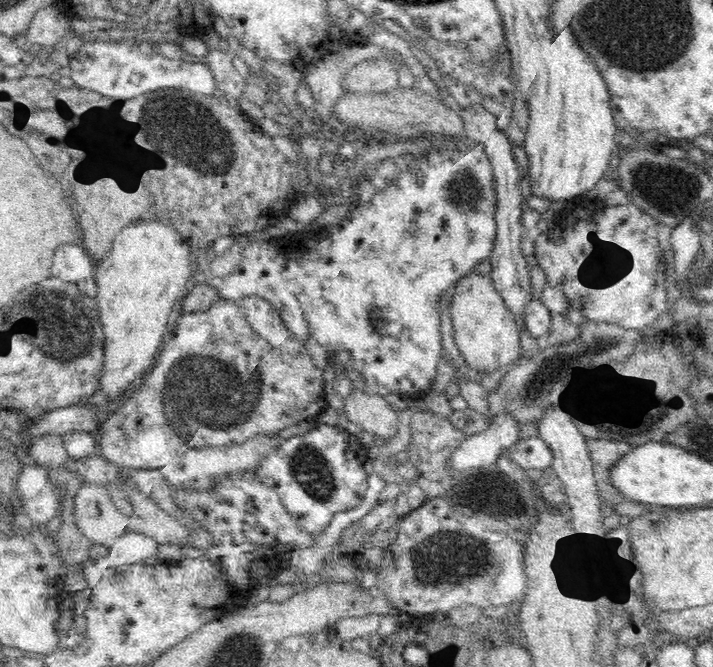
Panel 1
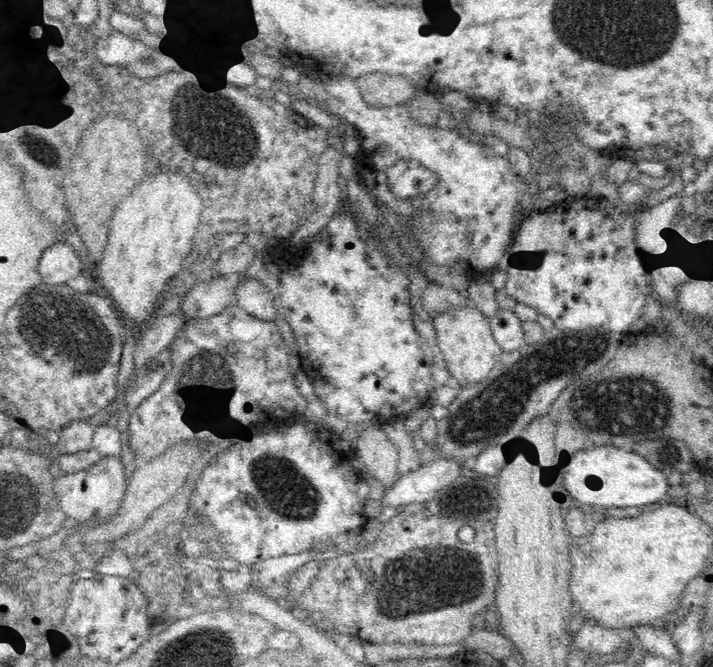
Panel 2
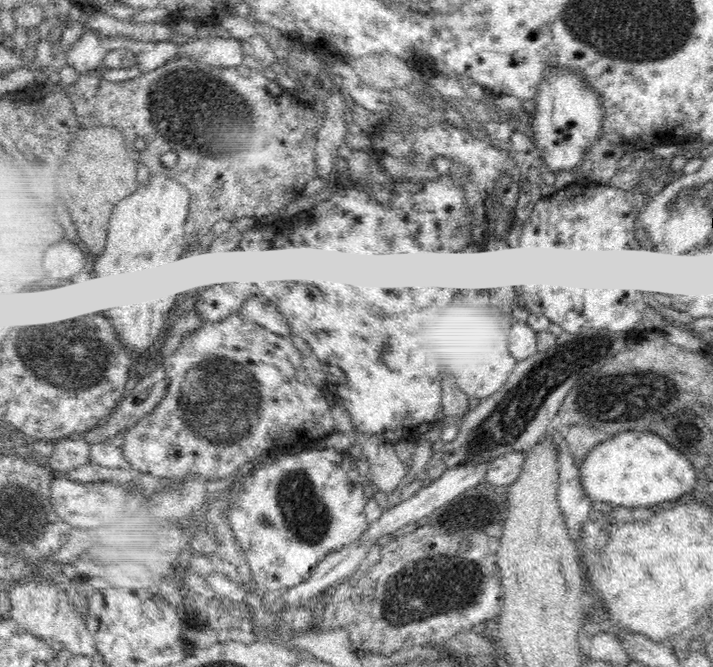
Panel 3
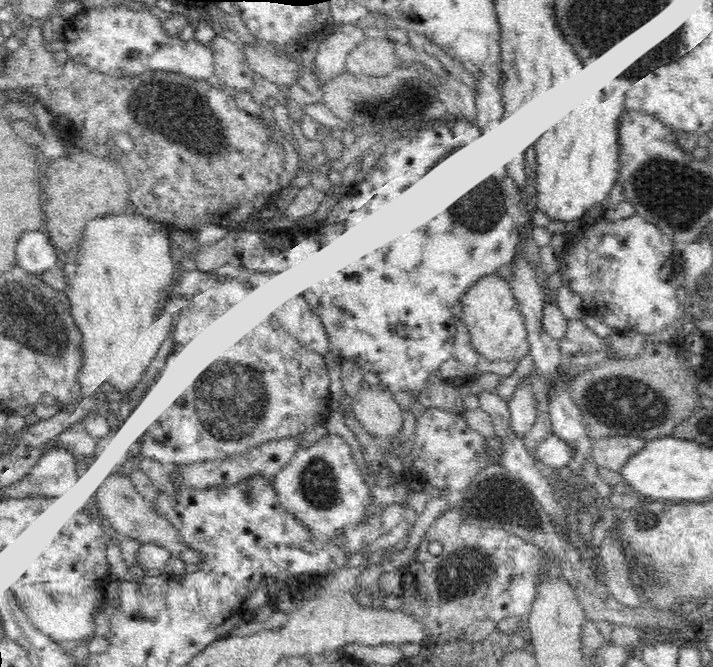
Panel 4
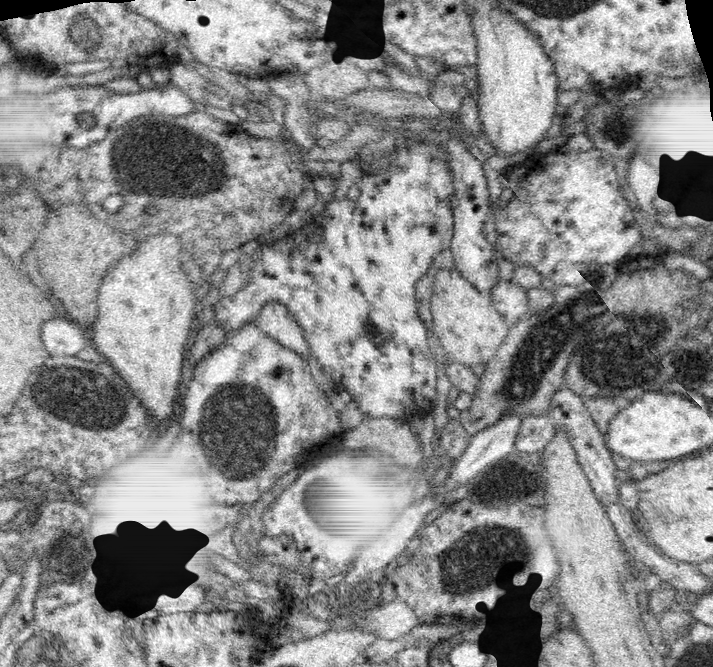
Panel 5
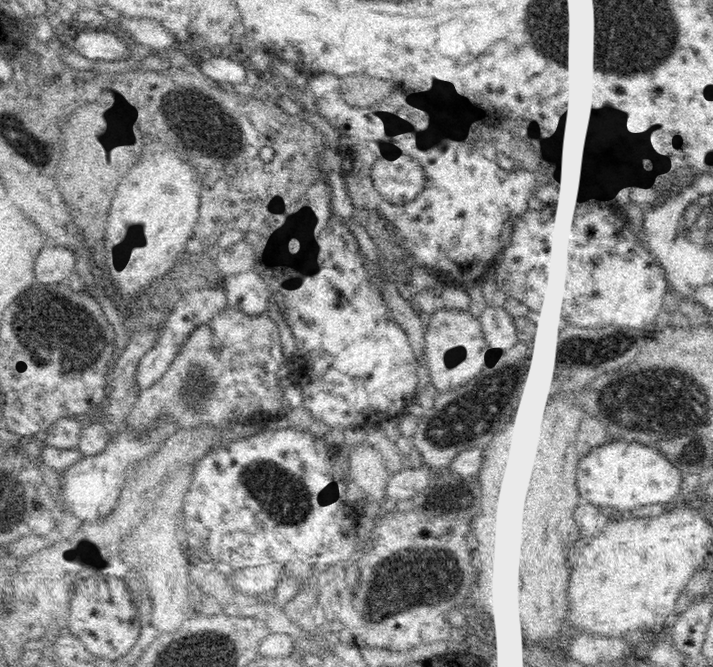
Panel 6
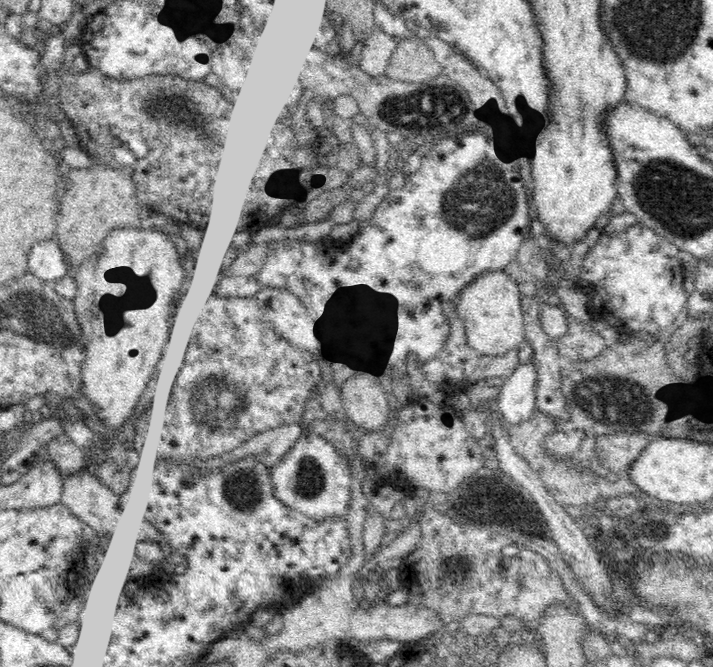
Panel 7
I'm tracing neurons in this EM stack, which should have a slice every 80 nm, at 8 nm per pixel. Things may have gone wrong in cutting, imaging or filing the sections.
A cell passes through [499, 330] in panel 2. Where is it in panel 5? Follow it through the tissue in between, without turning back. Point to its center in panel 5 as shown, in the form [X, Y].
[510, 299]

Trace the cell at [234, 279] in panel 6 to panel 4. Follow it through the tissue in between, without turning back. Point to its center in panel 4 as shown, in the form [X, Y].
[290, 309]

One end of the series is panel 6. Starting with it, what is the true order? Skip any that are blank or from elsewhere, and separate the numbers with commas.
6, 2, 3, 5, 1, 4, 7

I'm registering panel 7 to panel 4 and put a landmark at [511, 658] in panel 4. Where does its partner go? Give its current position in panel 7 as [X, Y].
[512, 661]

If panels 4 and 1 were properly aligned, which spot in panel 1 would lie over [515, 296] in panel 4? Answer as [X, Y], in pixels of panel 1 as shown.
[504, 290]

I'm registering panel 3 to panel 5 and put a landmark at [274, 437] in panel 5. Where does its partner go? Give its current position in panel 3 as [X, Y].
[263, 411]

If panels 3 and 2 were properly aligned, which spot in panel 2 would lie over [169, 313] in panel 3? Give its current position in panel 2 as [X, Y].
[165, 299]

